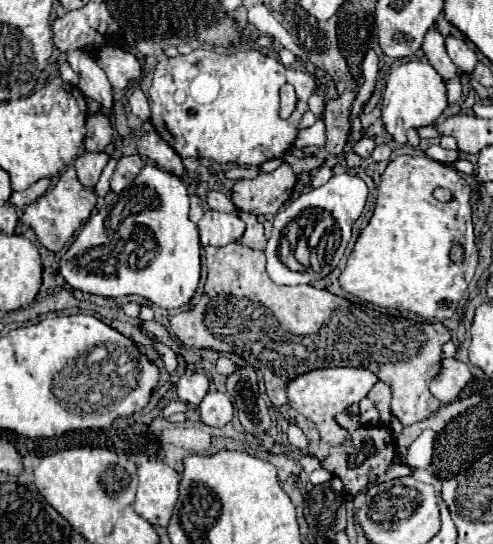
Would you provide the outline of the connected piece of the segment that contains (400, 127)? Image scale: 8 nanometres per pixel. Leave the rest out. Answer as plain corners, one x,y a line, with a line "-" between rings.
411,60
411,62
405,62
389,72
387,86
383,92
381,120
385,124
385,130
393,136
395,142
407,144
409,128
431,126
445,108
447,108
445,82
441,80
441,76
435,72
435,68
429,62

